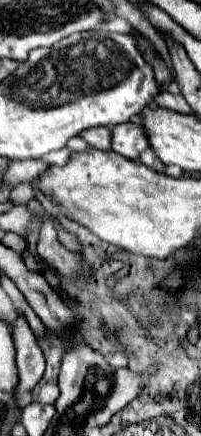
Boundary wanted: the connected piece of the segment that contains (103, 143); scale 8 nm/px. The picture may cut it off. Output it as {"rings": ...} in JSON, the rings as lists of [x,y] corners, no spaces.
{"rings":[[[97,127],[97,129],[85,129],[81,137],[89,143],[89,147],[95,149],[109,149],[109,129],[107,127]]]}

